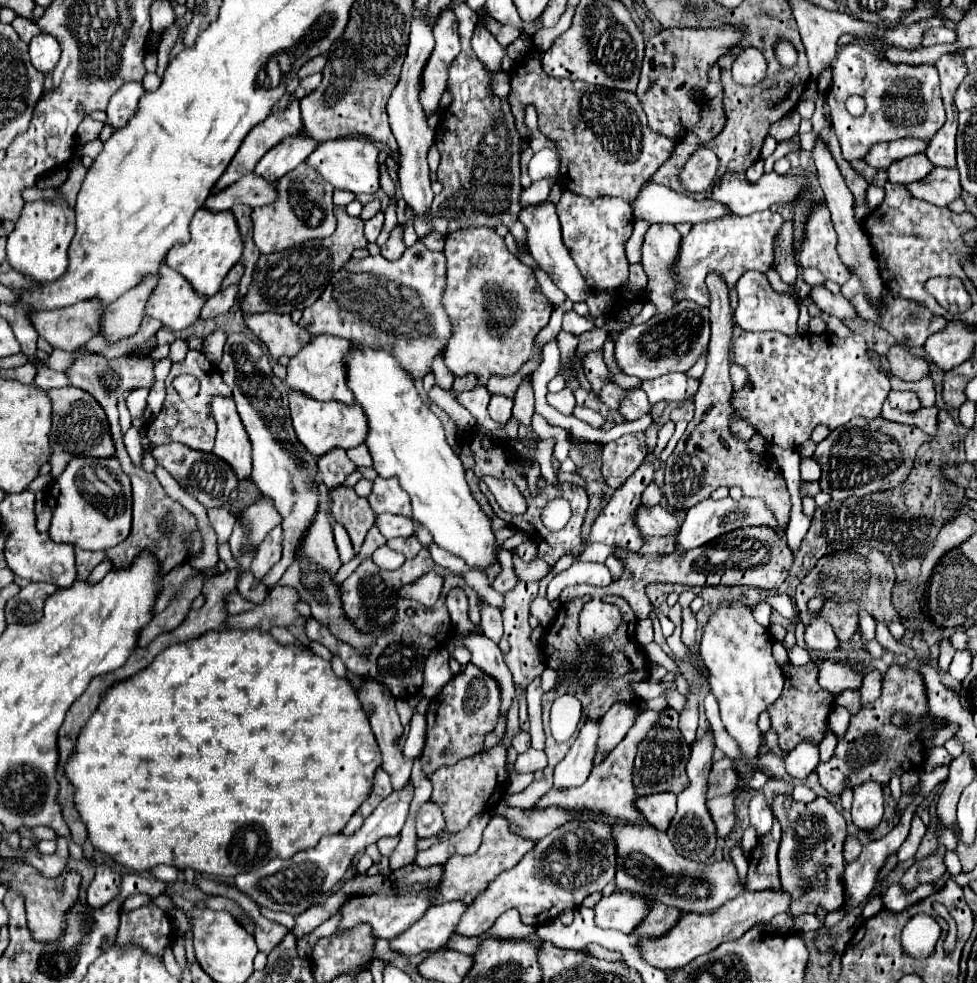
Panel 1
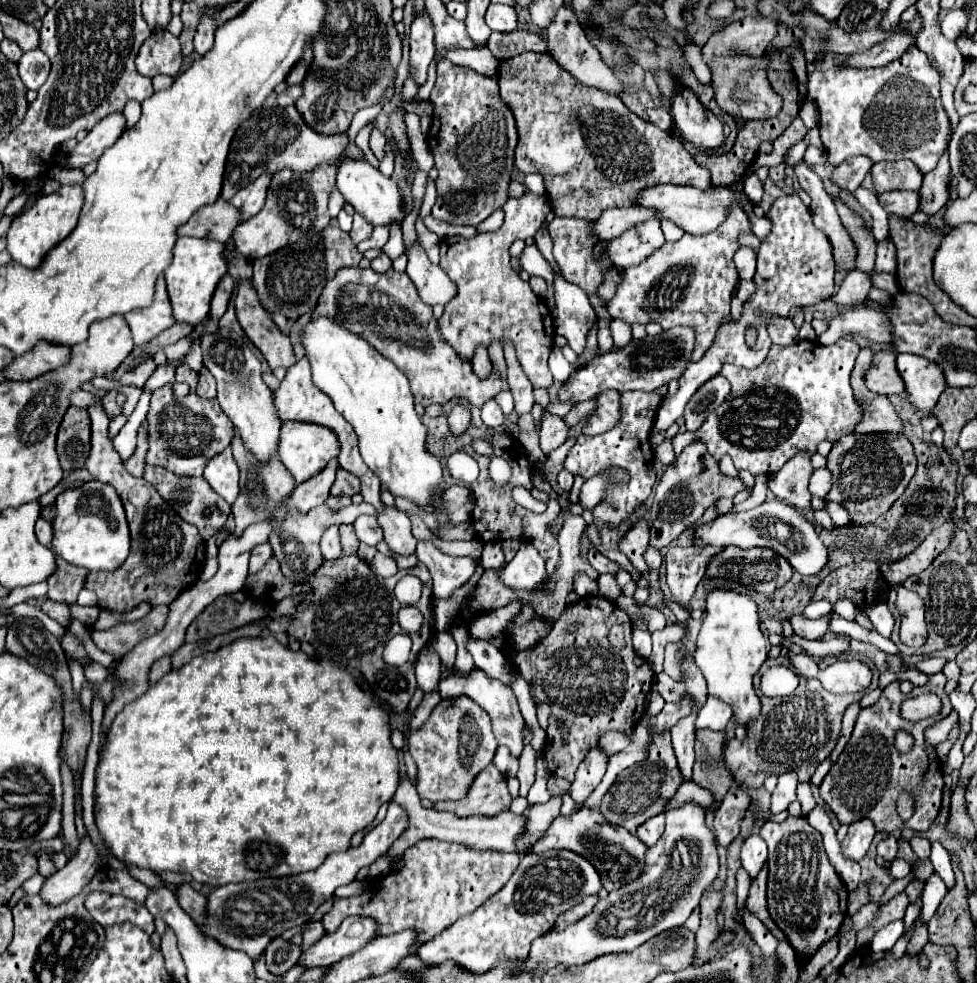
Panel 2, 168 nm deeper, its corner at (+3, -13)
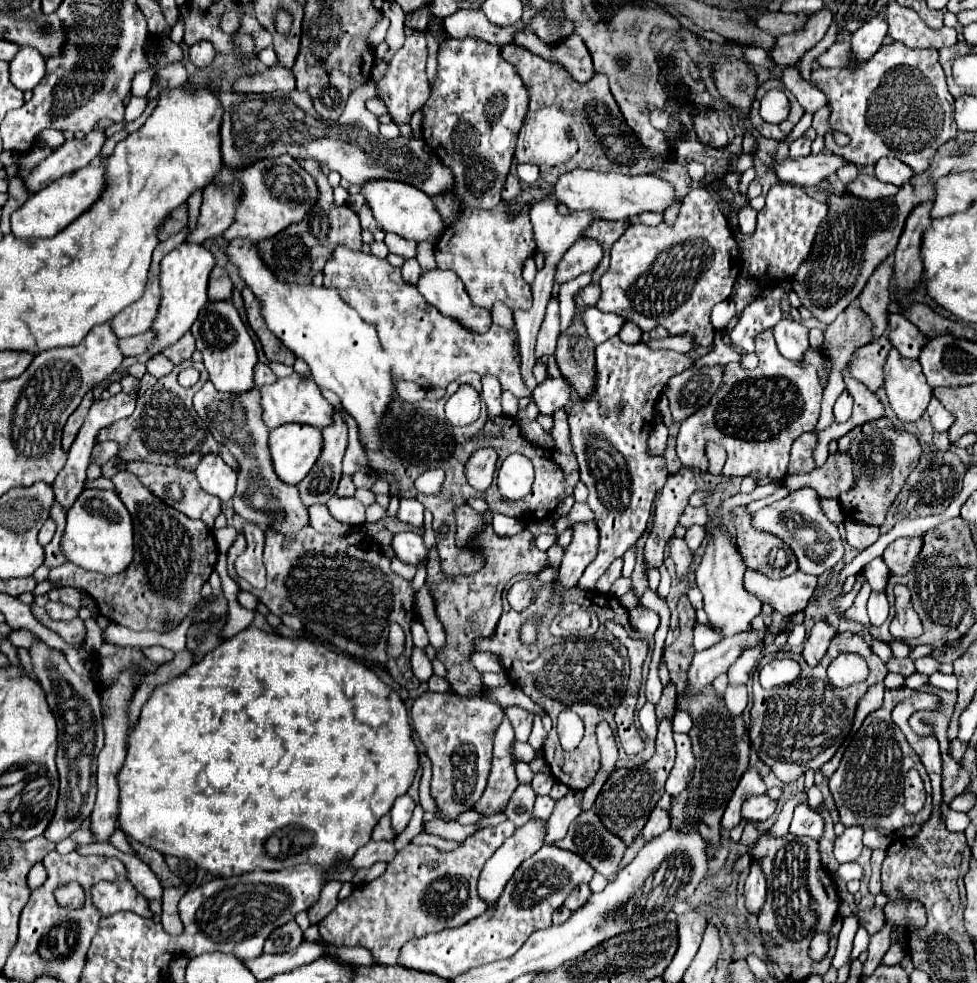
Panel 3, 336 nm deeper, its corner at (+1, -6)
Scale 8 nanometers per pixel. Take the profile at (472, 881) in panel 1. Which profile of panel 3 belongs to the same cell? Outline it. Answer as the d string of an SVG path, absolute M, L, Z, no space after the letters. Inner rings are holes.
M512 821L486 827L460 841L452 851L408 843L398 851L396 859L388 863L384 875L366 883L362 889L354 889L350 897L342 899L336 909L318 923L320 937L334 945L362 945L372 951L376 963L396 965L406 941L460 927L486 911L486 903L482 903L476 889L482 867L514 829Z

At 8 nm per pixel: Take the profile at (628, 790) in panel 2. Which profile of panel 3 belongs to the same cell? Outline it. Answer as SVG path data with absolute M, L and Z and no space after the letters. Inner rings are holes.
M662 717L658 721L658 737L656 737L656 753L652 755L652 759L648 759L642 767L634 767L634 769L616 769L608 781L604 783L594 809L598 813L598 817L602 819L602 823L614 833L618 835L626 845L630 845L634 841L634 837L638 835L638 831L644 827L648 815L652 813L656 801L662 797L664 793L664 783L668 779L668 773L674 765L674 739L672 739L672 721Z

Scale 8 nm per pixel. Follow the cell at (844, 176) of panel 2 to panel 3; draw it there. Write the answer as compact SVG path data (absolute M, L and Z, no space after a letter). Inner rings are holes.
M824 151L824 153L818 153L818 155L808 155L804 159L788 159L784 163L776 161L774 173L780 181L814 187L822 179L836 175L836 171L844 165L850 165L850 163L840 159L840 155Z

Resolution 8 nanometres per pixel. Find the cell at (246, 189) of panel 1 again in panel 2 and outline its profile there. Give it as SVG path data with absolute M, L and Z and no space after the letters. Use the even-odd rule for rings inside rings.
M216 200L196 210L196 214L192 214L190 220L176 230L176 234L178 238L194 236L194 238L218 240L224 244L230 238L236 224L238 224L236 210L232 210L232 206L228 206L226 200Z

